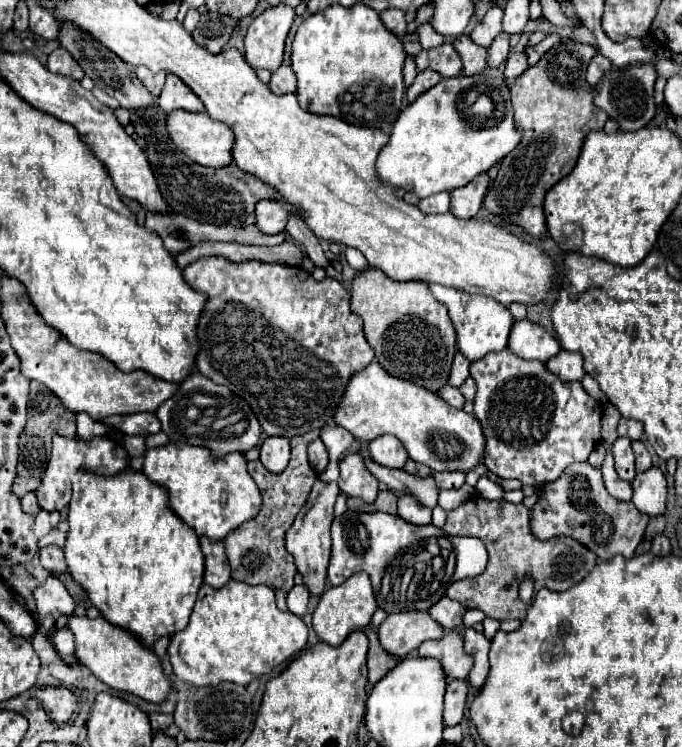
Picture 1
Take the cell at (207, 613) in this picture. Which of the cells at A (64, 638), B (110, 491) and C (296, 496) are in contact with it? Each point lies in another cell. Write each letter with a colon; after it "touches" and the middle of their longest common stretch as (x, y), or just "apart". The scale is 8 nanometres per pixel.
A: apart
B: touches (190, 614)
C: touches (252, 584)

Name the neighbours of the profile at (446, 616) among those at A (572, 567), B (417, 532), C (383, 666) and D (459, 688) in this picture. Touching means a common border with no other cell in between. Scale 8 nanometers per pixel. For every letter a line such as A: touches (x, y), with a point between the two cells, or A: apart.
A: touches (457, 601)
B: touches (435, 603)
C: apart
D: apart

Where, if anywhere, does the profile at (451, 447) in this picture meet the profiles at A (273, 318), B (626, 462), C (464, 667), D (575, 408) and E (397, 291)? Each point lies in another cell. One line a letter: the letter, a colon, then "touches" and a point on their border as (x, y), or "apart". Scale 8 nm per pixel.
A: touches (345, 387)
B: apart
C: apart
D: touches (483, 435)
E: touches (403, 379)

